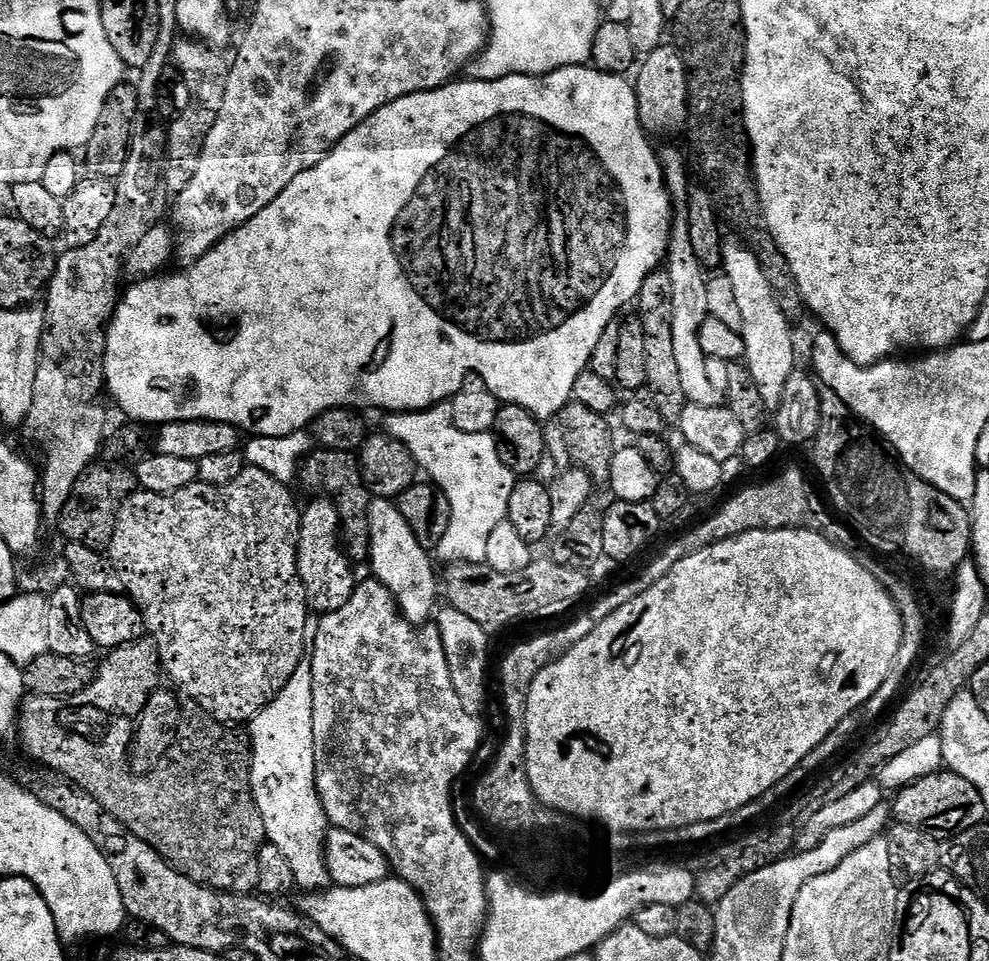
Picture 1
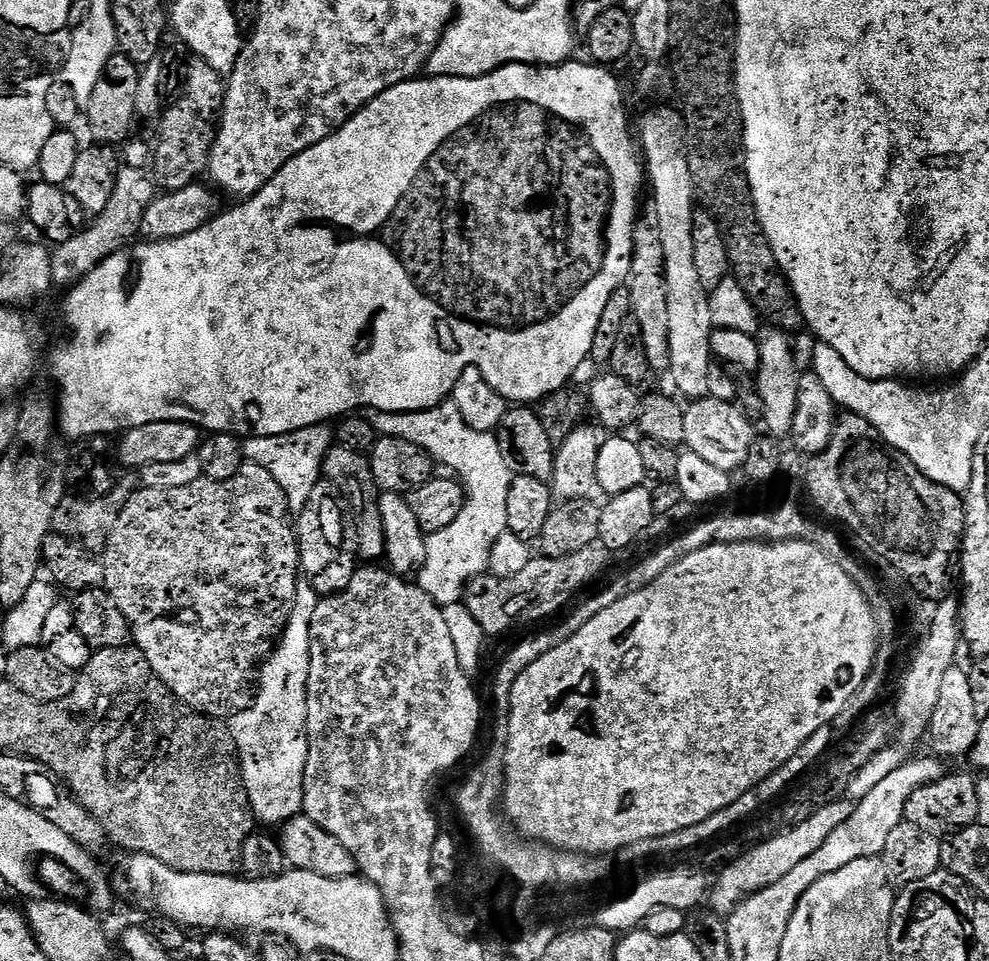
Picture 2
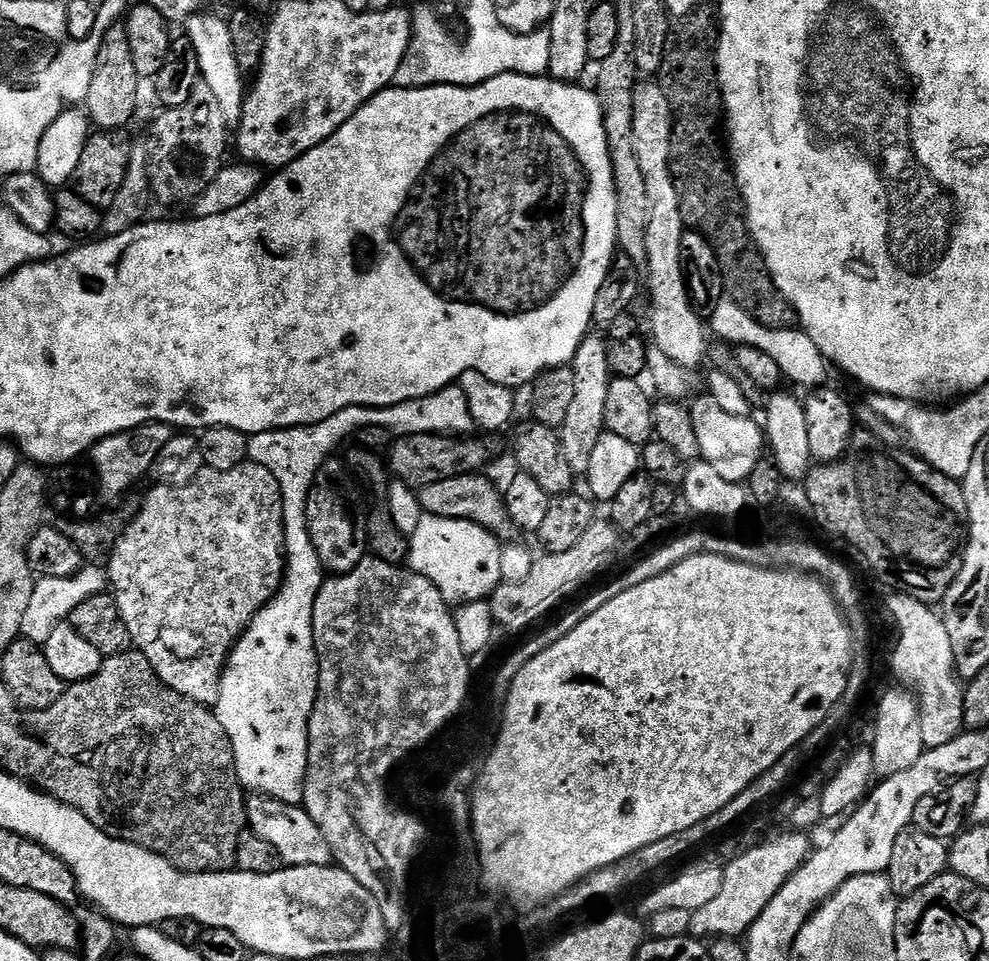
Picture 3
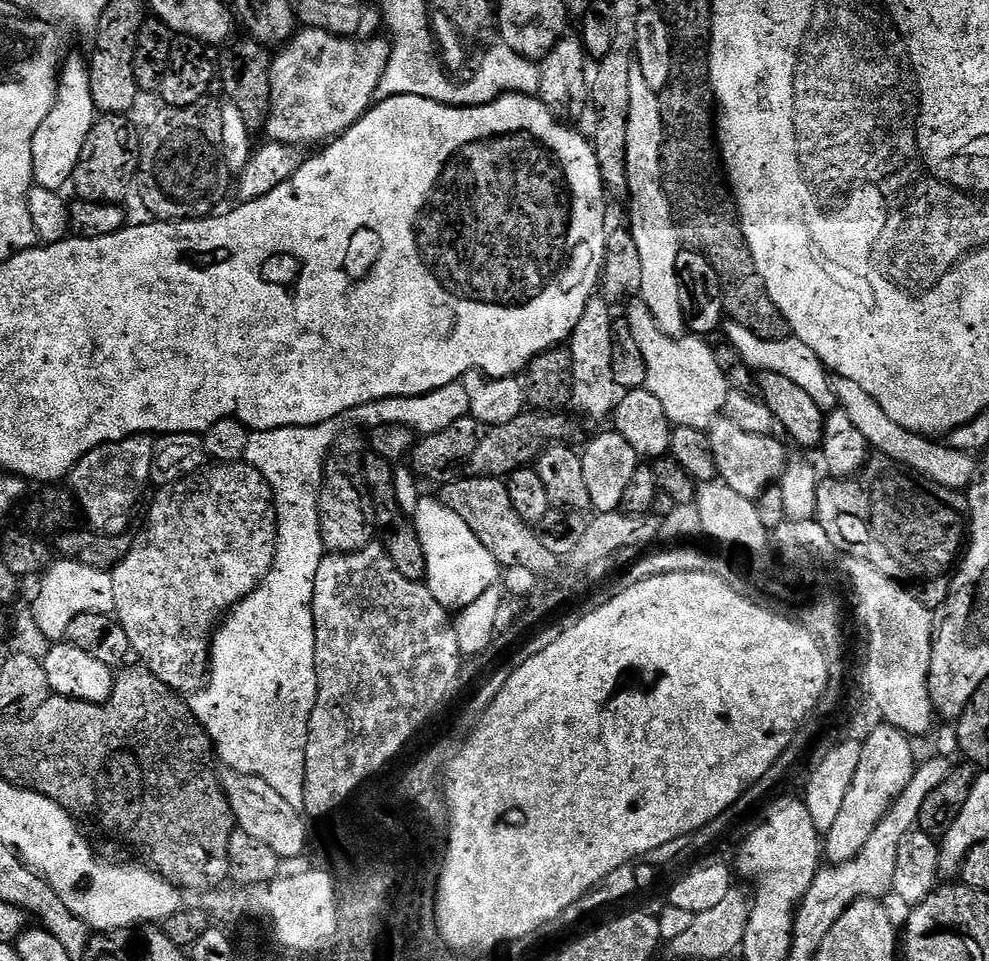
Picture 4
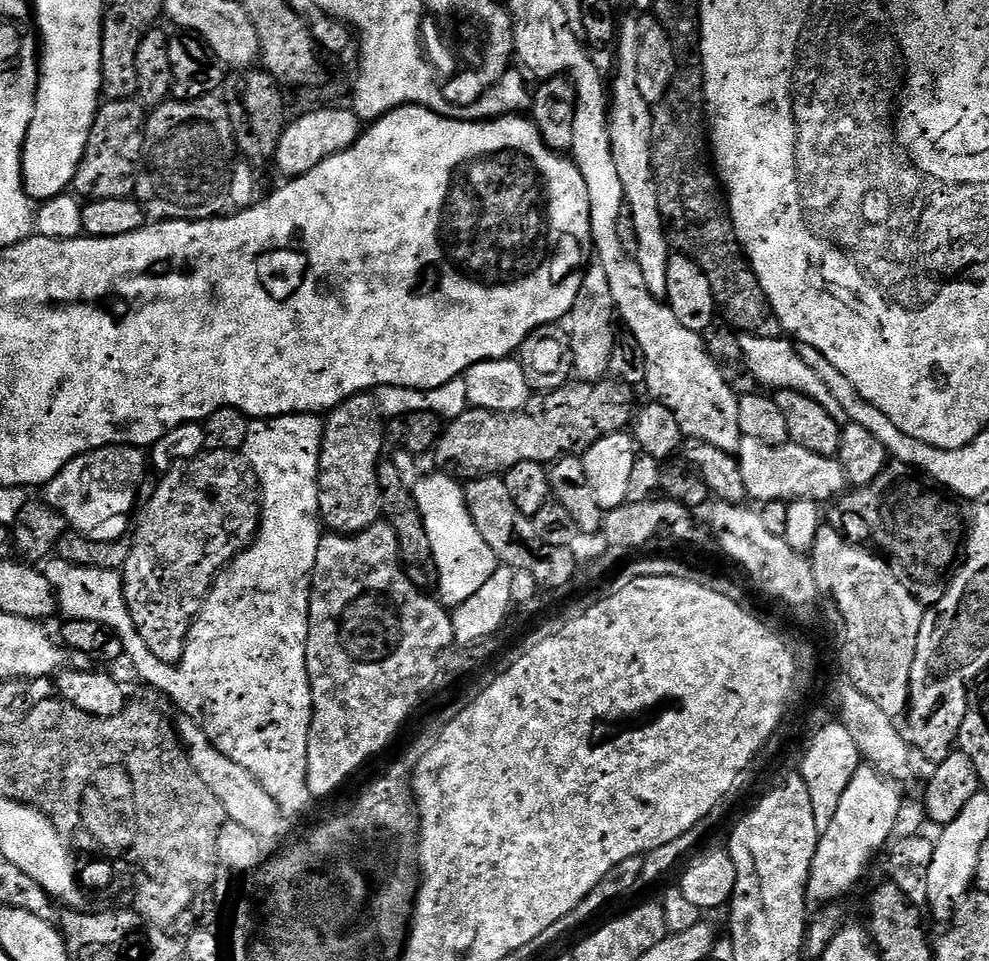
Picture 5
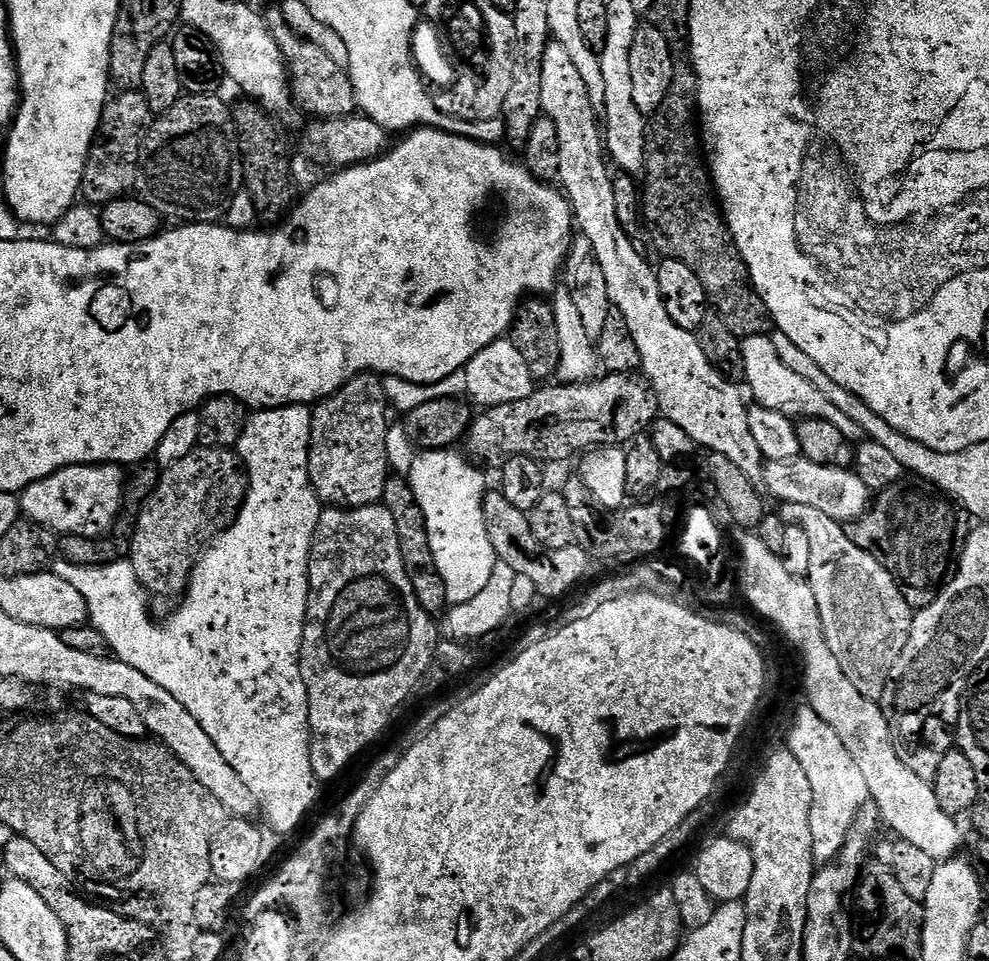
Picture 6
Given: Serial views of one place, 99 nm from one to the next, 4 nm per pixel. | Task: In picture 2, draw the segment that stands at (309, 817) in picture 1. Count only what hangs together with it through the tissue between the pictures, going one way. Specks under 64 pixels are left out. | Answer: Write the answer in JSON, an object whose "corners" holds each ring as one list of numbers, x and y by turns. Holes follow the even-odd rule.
{"corners":[[301,582,296,586,296,601,292,607,292,617,288,620,287,627,284,628,284,635,280,638,273,653,264,662,263,666,258,672,258,684,260,680,260,692,258,688,258,695,255,697,254,703,245,708,243,712,236,713,231,717,230,727,232,730,232,737,236,740,236,748,240,751,240,769,244,775,244,785,248,791,250,798,250,806,252,807,252,815,256,817,257,821,268,824,283,825,285,822,291,820,293,817,301,815,304,806,304,775,306,774,306,762,308,761,308,679,310,678,310,622,314,618,314,610,318,603,316,591,313,590,306,582]]}

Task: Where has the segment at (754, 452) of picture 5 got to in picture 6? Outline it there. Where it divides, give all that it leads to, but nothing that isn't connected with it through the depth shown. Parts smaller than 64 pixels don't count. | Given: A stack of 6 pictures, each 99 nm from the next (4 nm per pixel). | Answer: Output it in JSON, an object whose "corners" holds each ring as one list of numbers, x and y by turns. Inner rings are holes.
{"corners":[[793,458,786,462,768,462,763,465,763,487,768,487,767,495,780,500,781,505,797,504,805,510,835,522,840,526,848,526,860,519,870,507,870,493,866,482,858,478,852,468,835,468,834,466,818,466,818,462,810,462,803,458]]}

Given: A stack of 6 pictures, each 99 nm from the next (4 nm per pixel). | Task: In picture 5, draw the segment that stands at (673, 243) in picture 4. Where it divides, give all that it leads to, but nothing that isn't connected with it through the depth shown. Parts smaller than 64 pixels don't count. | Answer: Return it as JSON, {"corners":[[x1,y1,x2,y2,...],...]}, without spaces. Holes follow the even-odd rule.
{"corners":[[634,15,624,16,618,33,616,51,616,77,610,80,610,119,608,133,612,139,612,153,614,154,614,166,618,166,618,178,622,181,624,191,624,203,627,215,633,224,633,230,637,234,638,250,635,254,638,266,642,270,642,276,646,278,646,286,652,296,657,298,667,297,668,294,668,258,670,245,668,233,664,231,664,215,660,212,660,195,656,193,656,175,652,169,652,110,653,105,642,98,638,90,638,38,640,37,640,21]]}

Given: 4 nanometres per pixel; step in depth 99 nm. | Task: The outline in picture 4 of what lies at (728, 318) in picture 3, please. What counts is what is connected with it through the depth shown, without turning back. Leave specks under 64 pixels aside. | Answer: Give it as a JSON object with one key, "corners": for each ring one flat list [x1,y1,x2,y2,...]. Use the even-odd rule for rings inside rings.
{"corners":[[729,323,727,328,727,343,735,348,736,353,743,358,749,368,757,373,772,372,783,374,786,378,793,379,798,386,801,386,810,394,810,398,817,402,818,406,825,412,837,407,837,399,832,390,832,383,827,368,824,367,810,346,806,346,804,342,793,336,780,340,758,338,758,334,746,330,746,326,741,324]]}

